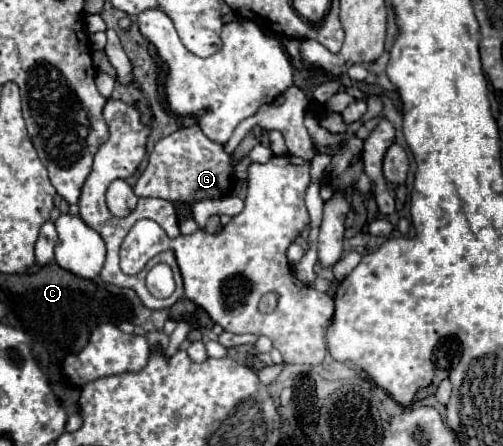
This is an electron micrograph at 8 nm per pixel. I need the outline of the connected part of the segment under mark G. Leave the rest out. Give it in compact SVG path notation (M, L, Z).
M195 124L189 128L179 128L155 144L149 154L149 164L133 190L139 198L153 196L169 202L193 204L197 200L219 200L229 194L233 176L235 166L231 162L231 154L225 152L223 144L209 140Z

